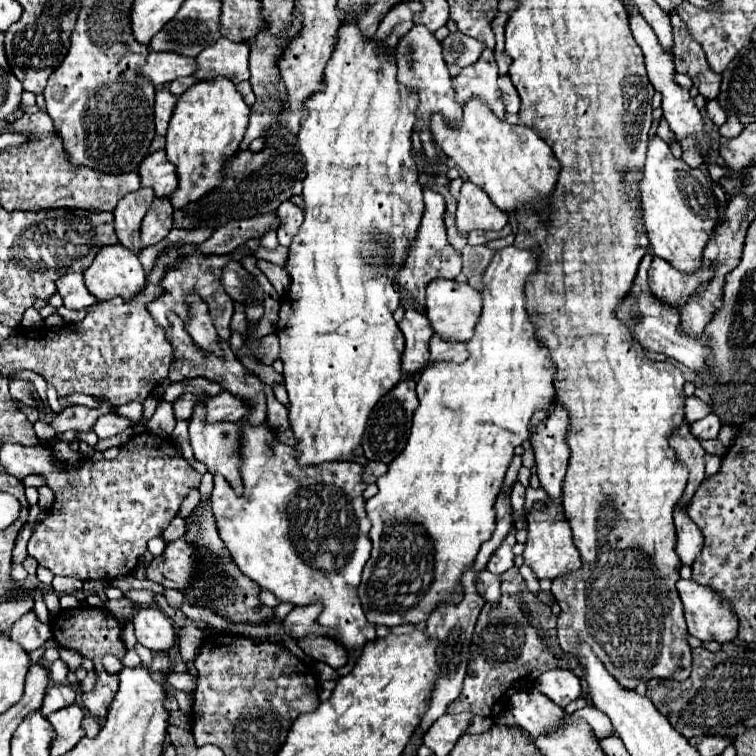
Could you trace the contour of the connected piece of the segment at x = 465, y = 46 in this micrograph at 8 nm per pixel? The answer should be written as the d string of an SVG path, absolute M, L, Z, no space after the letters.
M454 32L448 34L448 38L442 42L442 48L444 48L444 60L450 68L450 74L458 76L462 68L474 64L480 58L484 44L462 32Z

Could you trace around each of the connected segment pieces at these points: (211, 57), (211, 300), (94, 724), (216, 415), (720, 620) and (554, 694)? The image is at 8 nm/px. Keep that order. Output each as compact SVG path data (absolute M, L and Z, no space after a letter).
M220 38L216 44L204 48L196 56L194 78L208 80L214 76L226 76L234 84L250 78L246 42L232 42L228 38Z
M192 256L190 260L182 262L182 264L176 264L162 280L162 286L164 286L164 294L150 302L148 304L148 310L150 310L150 316L158 322L158 326L162 326L166 330L166 334L172 332L172 326L168 322L168 314L174 312L178 314L184 322L190 320L190 308L186 304L184 298L188 298L190 294L198 294L206 304L208 304L208 310L210 310L210 316L214 320L214 326L216 326L216 332L220 336L220 340L230 340L230 320L232 320L232 314L234 314L234 302L232 298L224 292L222 284L220 284L220 276L222 276L222 268L224 264L228 262L230 258L228 256Z
M86 716L86 718L82 720L82 728L86 730L86 736L88 736L88 738L94 738L94 736L100 732L100 722L98 722L98 718L94 718L94 716Z
M222 392L218 396L210 396L206 400L206 422L220 422L220 420L228 420L228 422L238 422L240 418L246 416L246 404L242 404L242 400L234 400L234 396L230 396L228 392Z
M678 580L676 588L680 592L688 632L692 636L702 642L716 640L720 644L732 642L736 638L738 620L730 612L726 600L694 580Z
M548 670L538 676L536 688L560 708L582 696L580 678L572 670Z

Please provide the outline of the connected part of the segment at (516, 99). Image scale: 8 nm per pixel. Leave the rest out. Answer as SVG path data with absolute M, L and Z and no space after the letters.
M500 76L498 78L498 86L502 90L502 100L504 100L506 112L508 114L516 114L520 110L520 96L518 96L518 90L514 88L510 76Z

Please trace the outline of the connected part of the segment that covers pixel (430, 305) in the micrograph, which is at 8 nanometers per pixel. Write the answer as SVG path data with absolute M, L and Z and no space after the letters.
M436 278L428 284L426 294L428 294L426 296L426 312L430 312L430 324L432 324L434 332L446 342L470 340L470 336L474 334L474 324L482 310L482 300L480 300L478 292L464 282Z

